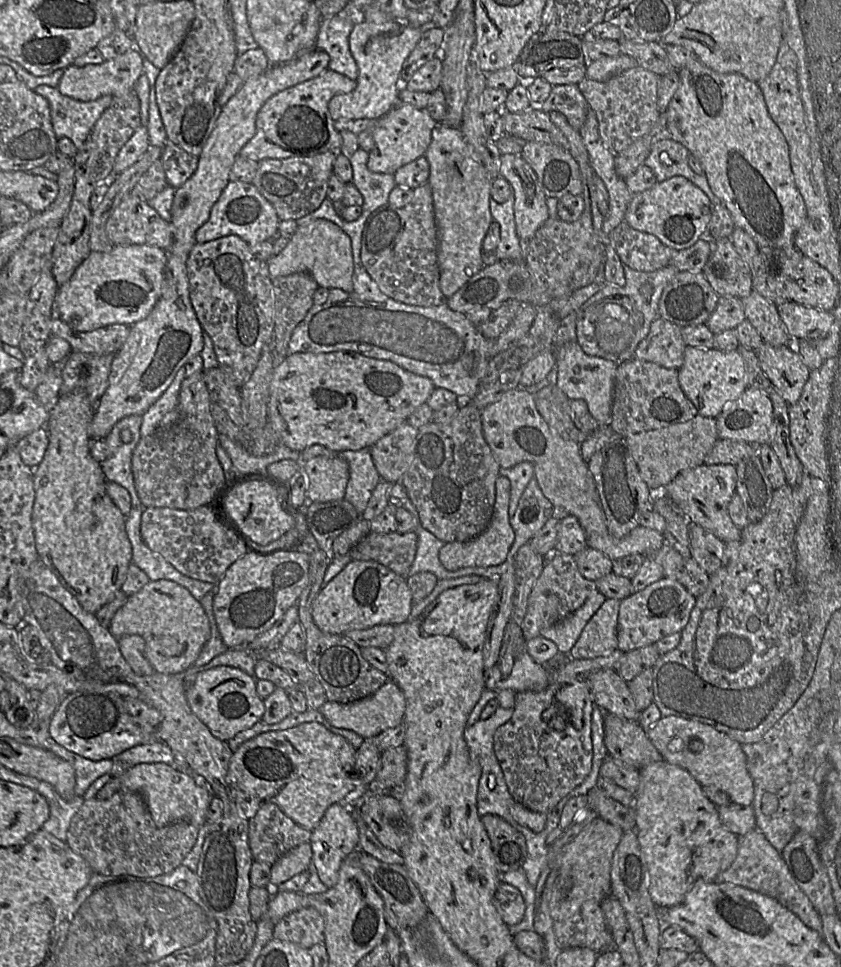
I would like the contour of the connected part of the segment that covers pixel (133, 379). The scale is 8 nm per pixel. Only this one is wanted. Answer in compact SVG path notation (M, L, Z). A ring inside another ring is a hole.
M321 50L308 51L283 64L271 65L265 72L242 83L234 96L221 108L215 127L201 154L194 174L179 188L175 189L170 220L173 242L167 252L164 281L161 296L146 319L130 326L130 333L115 353L108 378L108 387L94 406L93 416L88 427L92 440L104 440L115 424L130 415L142 416L167 390L179 370L203 349L203 329L199 323L189 296L187 259L197 243L196 231L209 219L211 209L230 181L230 170L241 148L249 142L256 132L256 116L261 107L275 94L311 80L328 70L330 57Z

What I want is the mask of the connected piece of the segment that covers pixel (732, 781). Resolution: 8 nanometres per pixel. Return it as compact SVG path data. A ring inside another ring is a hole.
M678 716L662 717L646 733L662 759L685 769L701 786L712 786L723 791L735 804L752 804L753 781L741 744L737 741L712 726Z

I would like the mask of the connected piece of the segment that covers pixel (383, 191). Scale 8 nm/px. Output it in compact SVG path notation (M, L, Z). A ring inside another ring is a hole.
M359 148L349 158L353 168L351 182L363 196L362 213L356 220L344 220L327 198L315 211L296 220L298 226L305 226L317 219L327 219L337 224L351 239L354 272L351 291L330 288L326 302L310 308L294 329L288 351L356 352L389 360L414 374L428 377L437 388L452 391L462 401L471 401L485 374L494 340L486 338L466 314L452 310L446 303L423 307L388 297L381 292L361 263L361 239L365 223L373 211L388 203L389 194L396 186L393 174L375 173L368 169L368 157L368 152Z

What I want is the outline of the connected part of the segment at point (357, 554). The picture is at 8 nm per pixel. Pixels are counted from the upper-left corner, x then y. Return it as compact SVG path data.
M414 531L388 534L370 532L348 553L355 561L375 561L396 574L408 578L415 559L417 535Z

